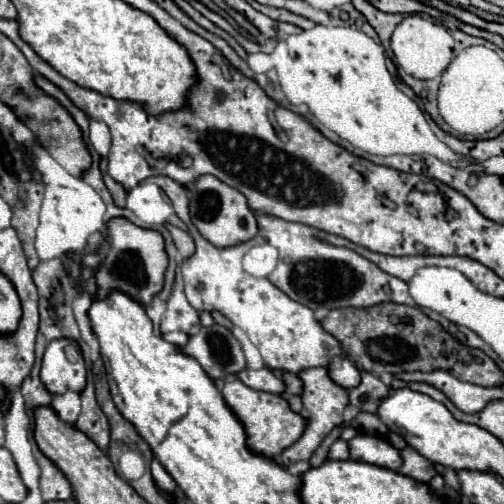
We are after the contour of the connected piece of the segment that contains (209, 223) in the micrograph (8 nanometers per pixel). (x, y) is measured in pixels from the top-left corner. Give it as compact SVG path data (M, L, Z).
M202 175L194 183L188 185L190 193L190 217L196 229L202 233L204 239L208 239L216 247L230 247L238 245L242 241L248 241L256 233L256 217L248 209L246 197L238 191L232 189L230 185L222 183L214 175Z

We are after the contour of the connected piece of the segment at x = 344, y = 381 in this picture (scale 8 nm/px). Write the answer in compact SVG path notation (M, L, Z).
M344 359L340 367L328 365L328 369L330 369L330 377L344 389L352 389L360 383L360 371L352 365L350 359Z

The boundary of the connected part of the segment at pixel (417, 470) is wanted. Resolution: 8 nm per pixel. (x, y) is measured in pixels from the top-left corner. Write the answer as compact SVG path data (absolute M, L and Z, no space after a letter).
M406 445L406 447L402 449L402 459L404 459L404 463L402 463L400 471L398 471L398 473L402 473L402 475L408 475L408 477L412 477L412 479L416 479L416 481L422 481L422 483L428 483L428 481L436 475L434 463L428 461L424 455L420 455L420 453L418 453L414 447L410 447L410 445Z

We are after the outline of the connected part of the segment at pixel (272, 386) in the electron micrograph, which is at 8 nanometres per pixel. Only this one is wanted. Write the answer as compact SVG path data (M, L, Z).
M262 367L258 371L244 369L238 373L238 379L256 391L268 391L268 393L284 393L286 391L284 381L278 379L268 367Z

